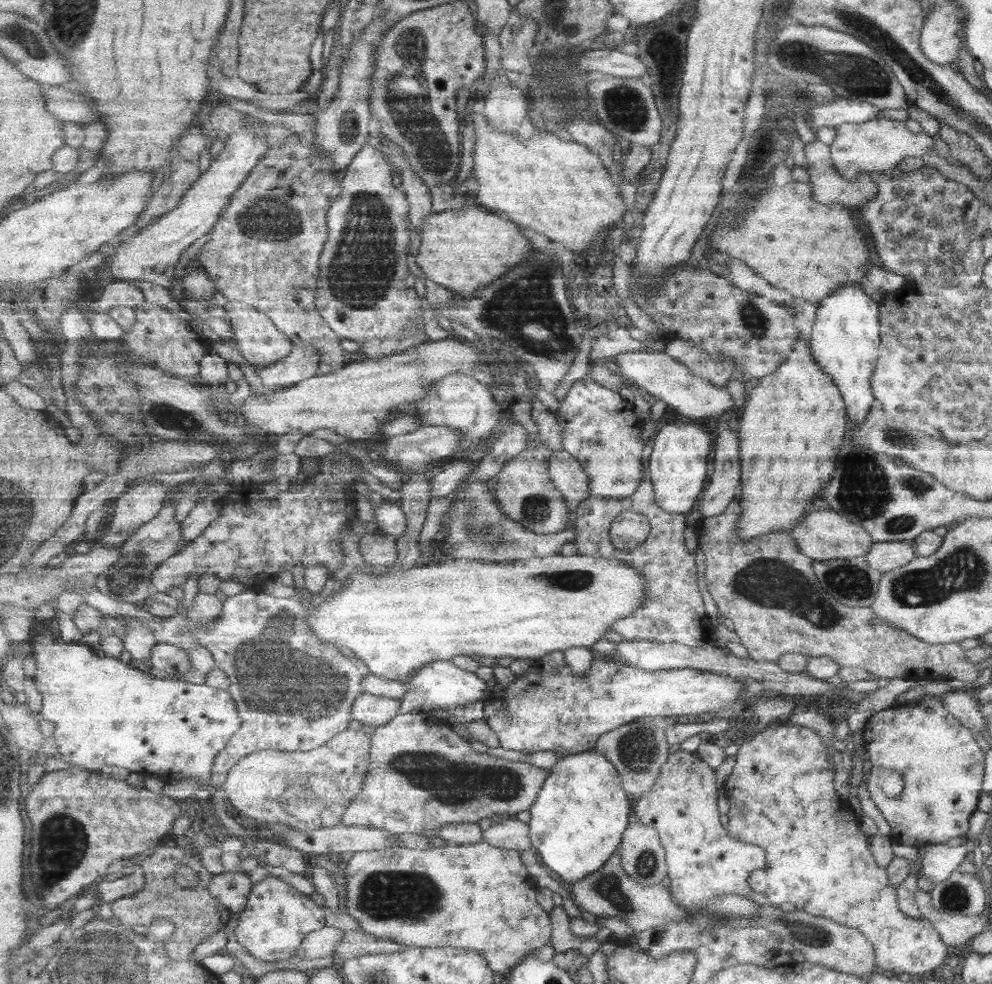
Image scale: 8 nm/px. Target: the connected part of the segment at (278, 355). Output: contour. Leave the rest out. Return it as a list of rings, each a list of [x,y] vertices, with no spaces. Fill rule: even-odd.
[[[229,299],[223,307],[230,318],[232,330],[235,331],[237,348],[248,363],[256,367],[267,367],[292,354],[295,346],[293,341],[285,332],[282,332],[281,328],[278,328],[278,325],[266,313],[260,312],[253,306],[242,302],[232,302]]]

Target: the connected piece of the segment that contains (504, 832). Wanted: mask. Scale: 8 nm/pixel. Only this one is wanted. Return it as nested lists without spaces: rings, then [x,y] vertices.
[[[507,817],[503,822],[496,822],[484,832],[484,838],[494,846],[518,850],[534,850],[531,837],[531,824],[526,824],[516,817]]]

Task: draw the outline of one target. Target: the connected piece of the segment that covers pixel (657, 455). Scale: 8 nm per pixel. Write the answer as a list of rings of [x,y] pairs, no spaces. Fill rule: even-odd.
[[[698,425],[662,426],[655,434],[650,459],[650,479],[657,492],[657,501],[668,512],[689,514],[700,504],[702,486],[706,482],[706,462],[710,454],[710,436]]]

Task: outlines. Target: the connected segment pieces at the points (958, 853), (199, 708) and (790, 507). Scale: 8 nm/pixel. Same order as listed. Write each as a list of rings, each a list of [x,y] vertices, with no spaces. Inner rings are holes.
[[[926,843],[922,847],[925,853],[917,866],[933,882],[933,886],[944,882],[969,854],[964,845]]]
[[[38,623],[35,628],[32,640],[34,657],[38,659],[38,674],[33,680],[43,695],[41,717],[57,726],[52,738],[58,739],[62,759],[71,767],[91,771],[100,771],[104,766],[118,766],[141,774],[146,770],[174,780],[193,778],[210,788],[217,757],[242,727],[238,703],[230,692],[213,688],[207,683],[185,682],[181,676],[177,676],[176,680],[162,680],[119,658],[100,658],[94,649],[80,643],[80,640],[63,640],[50,625]]]
[[[798,334],[790,356],[771,375],[759,379],[758,386],[747,394],[746,401],[734,422],[740,438],[741,478],[739,504],[744,509],[737,534],[744,540],[771,532],[788,533],[807,515],[808,506],[818,498],[818,492],[830,482],[841,447],[849,437],[848,418],[840,389],[832,377],[816,364],[808,344]]]

